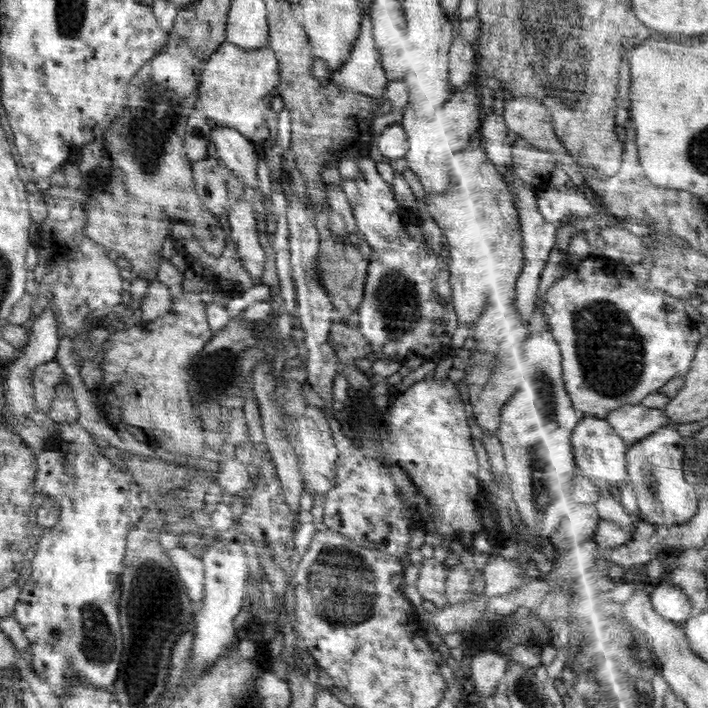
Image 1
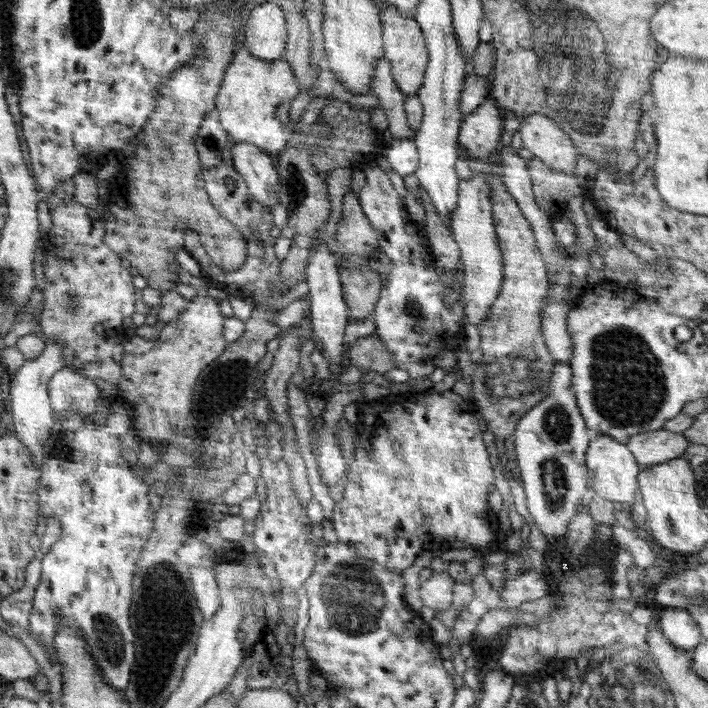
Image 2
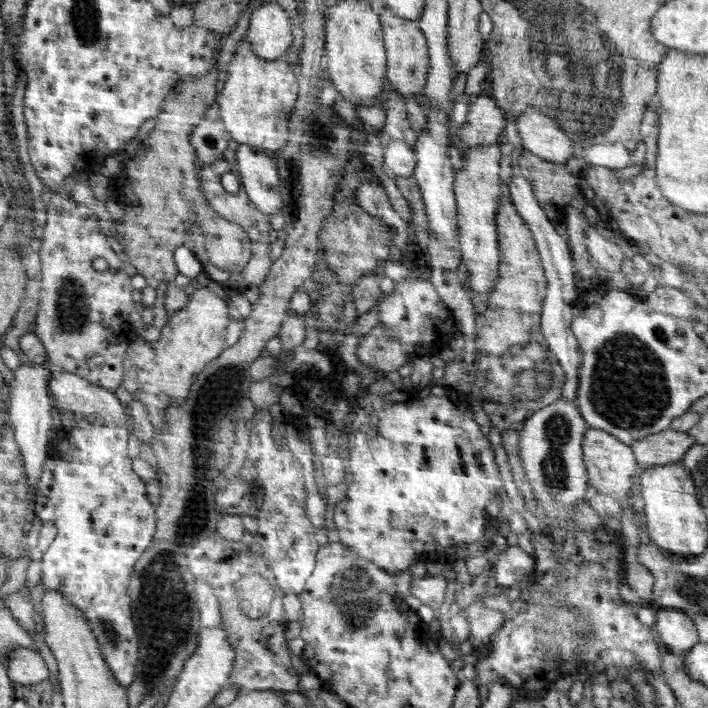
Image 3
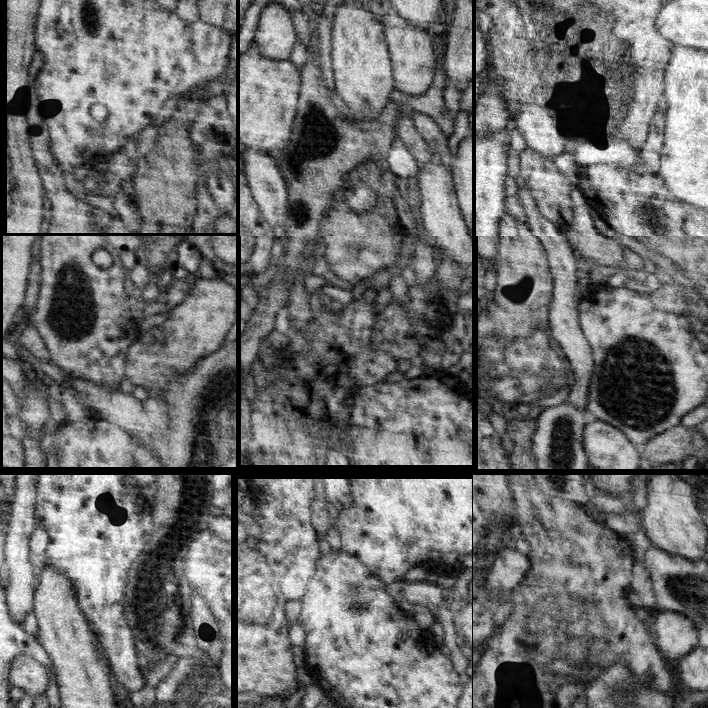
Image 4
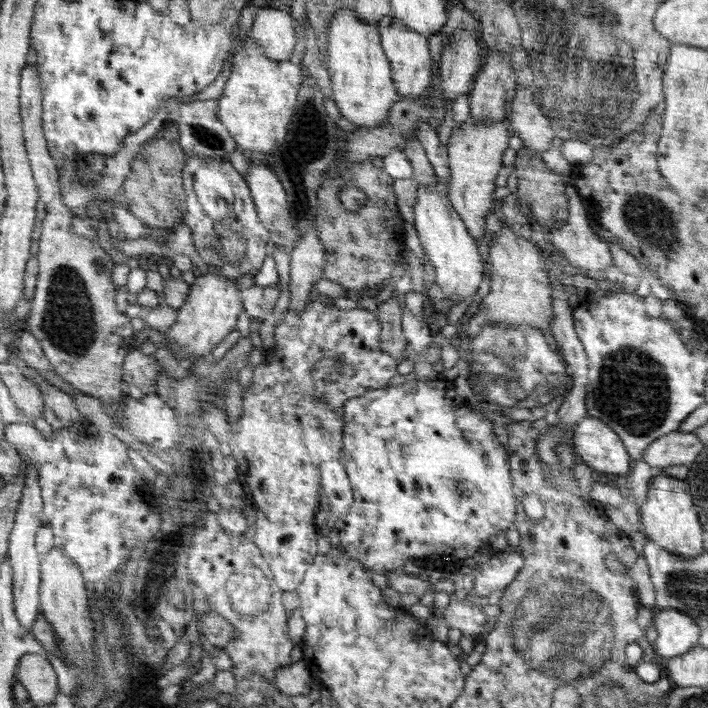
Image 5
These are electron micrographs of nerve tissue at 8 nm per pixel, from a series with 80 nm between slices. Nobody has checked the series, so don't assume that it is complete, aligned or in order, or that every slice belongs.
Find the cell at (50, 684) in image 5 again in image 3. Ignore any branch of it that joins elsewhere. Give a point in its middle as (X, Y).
(27, 667)

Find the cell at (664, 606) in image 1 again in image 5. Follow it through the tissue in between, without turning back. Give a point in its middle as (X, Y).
(677, 634)

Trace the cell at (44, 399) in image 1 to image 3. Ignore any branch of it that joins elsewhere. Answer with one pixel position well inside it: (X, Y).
(68, 391)

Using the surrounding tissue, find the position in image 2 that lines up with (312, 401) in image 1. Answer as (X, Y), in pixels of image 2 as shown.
(324, 413)

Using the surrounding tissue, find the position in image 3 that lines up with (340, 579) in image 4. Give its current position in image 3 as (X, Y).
(339, 573)

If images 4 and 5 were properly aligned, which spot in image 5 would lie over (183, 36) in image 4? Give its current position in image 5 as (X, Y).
(176, 39)

